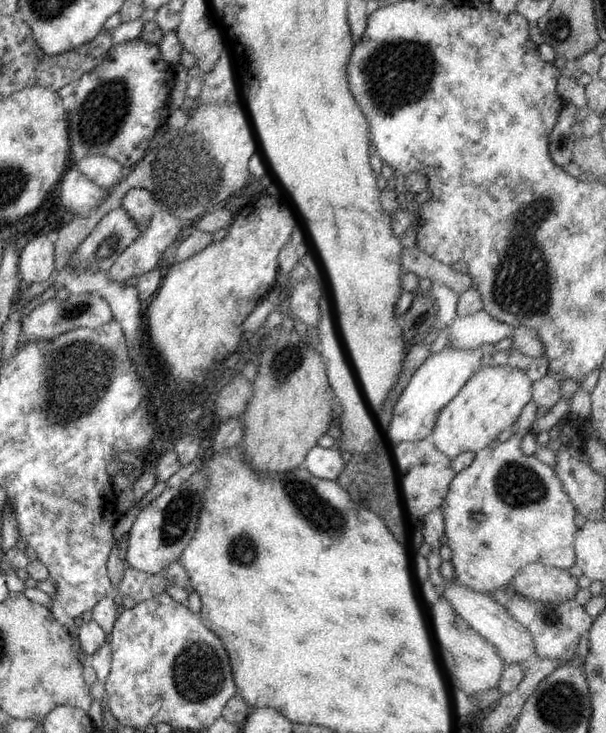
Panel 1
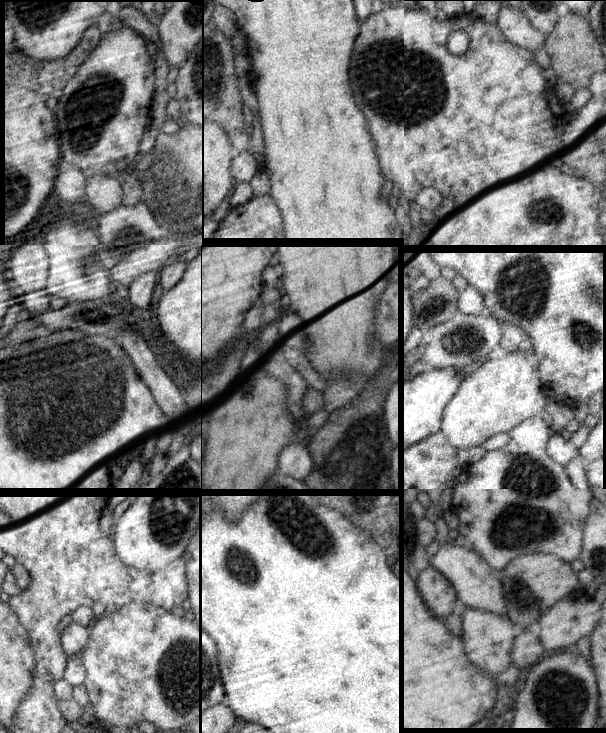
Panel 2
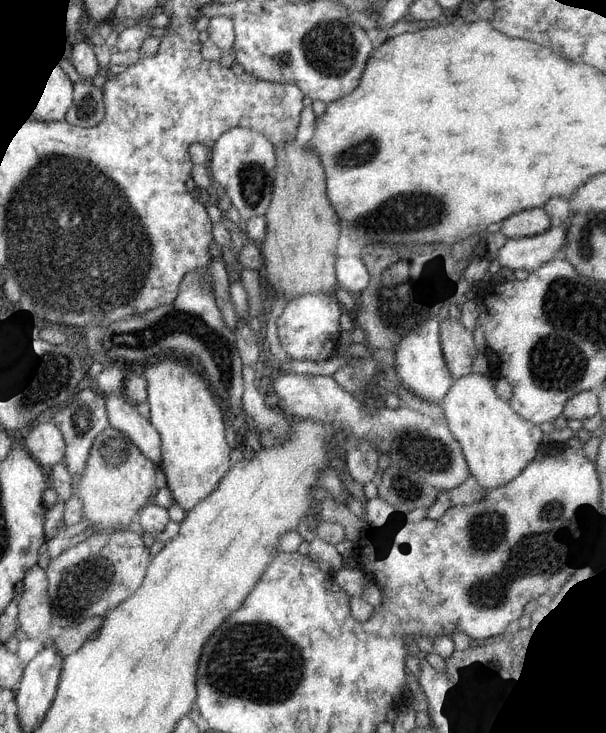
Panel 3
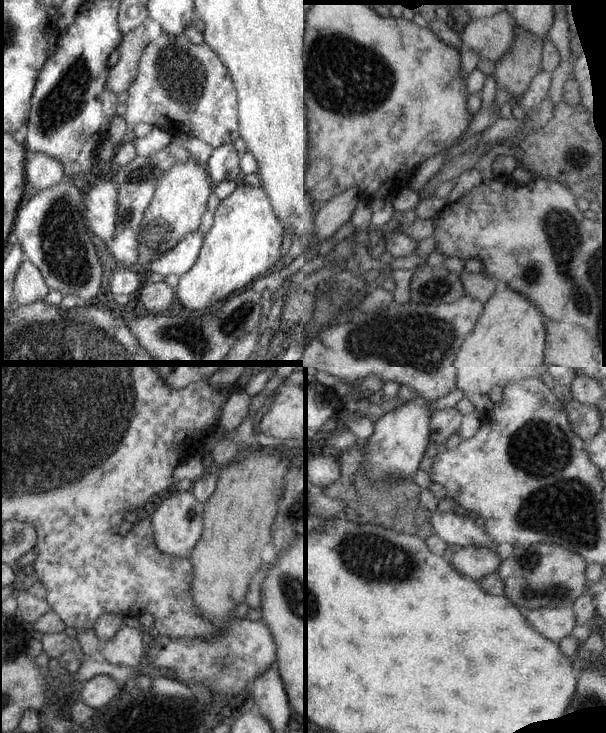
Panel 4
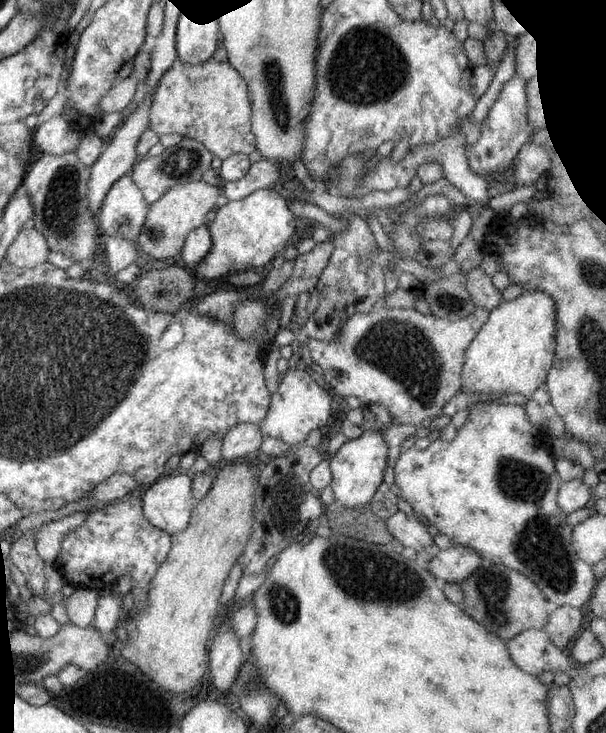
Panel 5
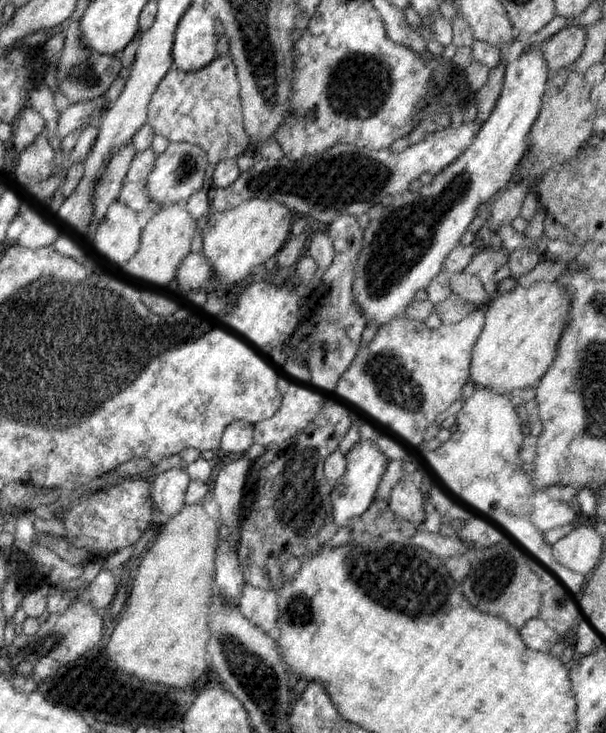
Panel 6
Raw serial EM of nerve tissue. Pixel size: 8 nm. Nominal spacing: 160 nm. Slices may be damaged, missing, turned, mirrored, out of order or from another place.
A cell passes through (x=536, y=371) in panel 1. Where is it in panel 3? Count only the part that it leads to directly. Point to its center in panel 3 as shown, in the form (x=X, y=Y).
(x=420, y=365)

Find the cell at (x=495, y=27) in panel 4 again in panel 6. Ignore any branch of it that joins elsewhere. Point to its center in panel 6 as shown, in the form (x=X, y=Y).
(x=563, y=50)

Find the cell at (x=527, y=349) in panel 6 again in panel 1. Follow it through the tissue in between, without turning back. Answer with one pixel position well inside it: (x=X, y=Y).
(x=492, y=401)

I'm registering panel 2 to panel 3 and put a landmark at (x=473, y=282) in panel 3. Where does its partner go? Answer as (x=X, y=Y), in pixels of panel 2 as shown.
(x=418, y=505)

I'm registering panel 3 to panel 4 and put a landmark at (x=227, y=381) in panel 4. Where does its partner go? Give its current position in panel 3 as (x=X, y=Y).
(x=237, y=330)

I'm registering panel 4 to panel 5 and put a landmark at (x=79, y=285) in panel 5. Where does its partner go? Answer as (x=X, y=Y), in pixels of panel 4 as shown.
(x=83, y=309)

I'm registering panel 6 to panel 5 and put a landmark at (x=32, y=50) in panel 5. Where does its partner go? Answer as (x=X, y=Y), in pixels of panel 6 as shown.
(x=19, y=52)

